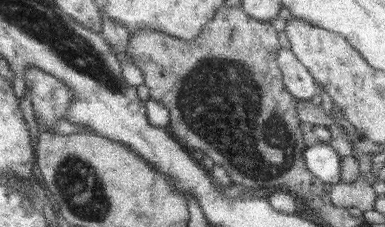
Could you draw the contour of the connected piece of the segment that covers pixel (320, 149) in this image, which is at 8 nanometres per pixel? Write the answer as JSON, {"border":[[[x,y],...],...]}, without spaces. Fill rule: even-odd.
{"border":[[[318,142],[302,151],[302,158],[308,171],[321,184],[340,182],[340,156],[328,143]]]}

